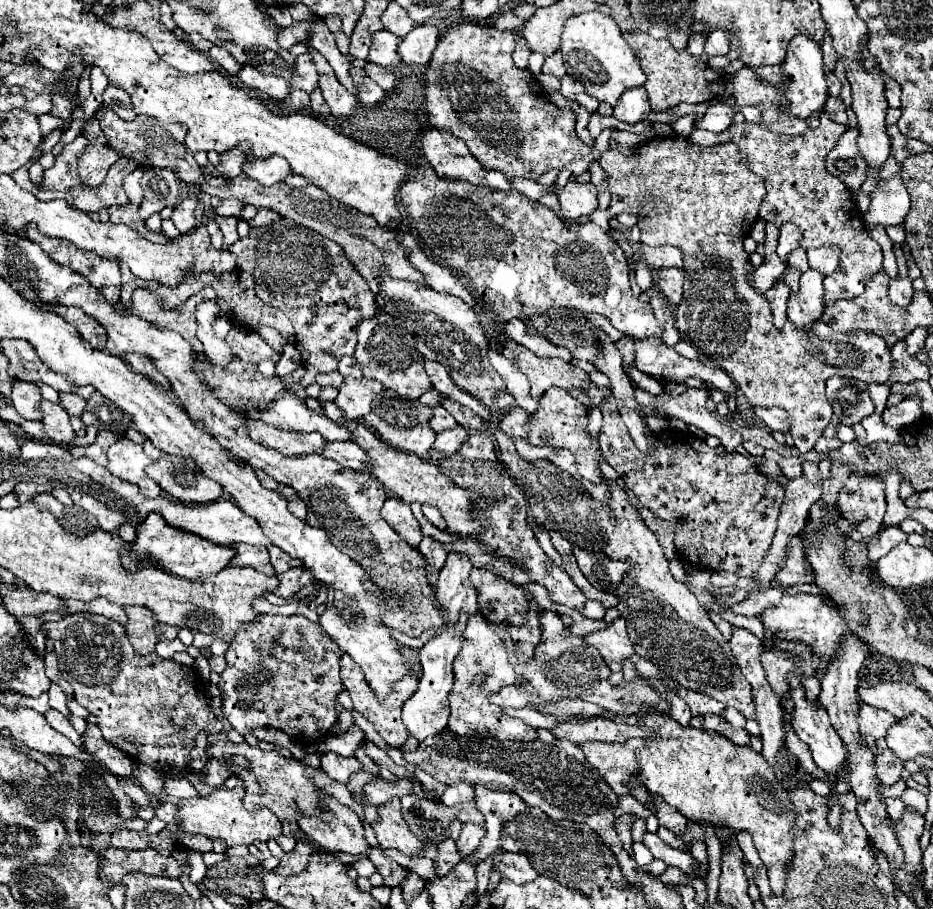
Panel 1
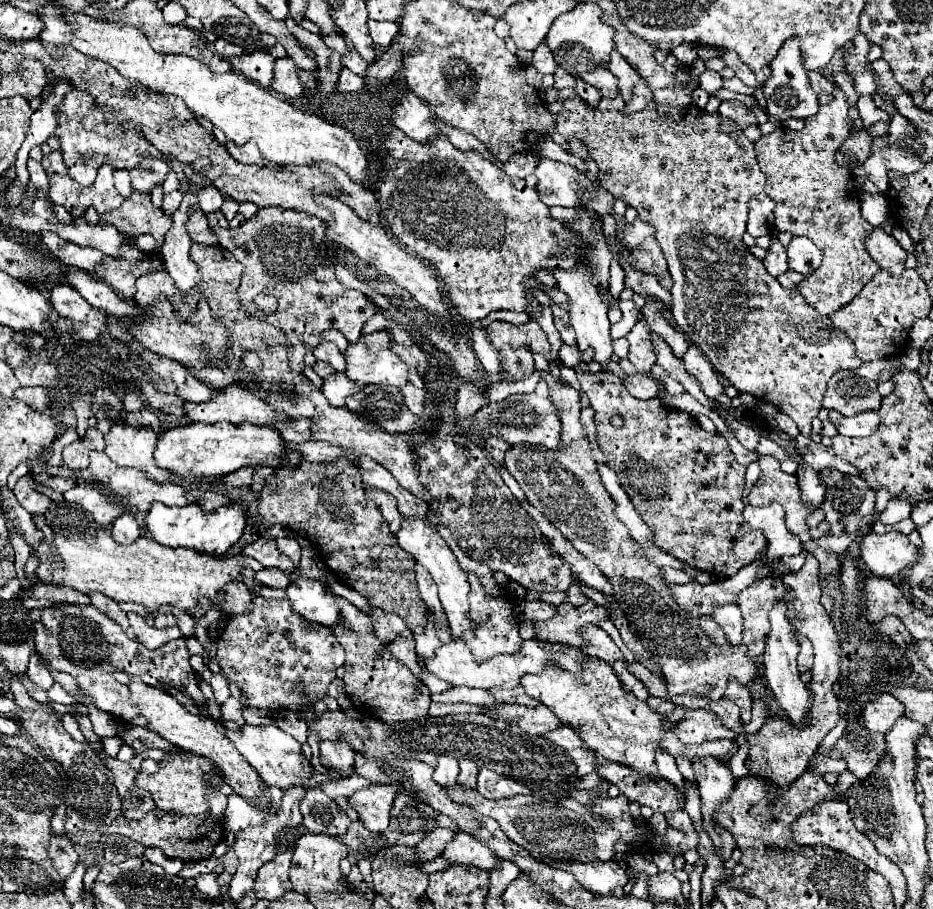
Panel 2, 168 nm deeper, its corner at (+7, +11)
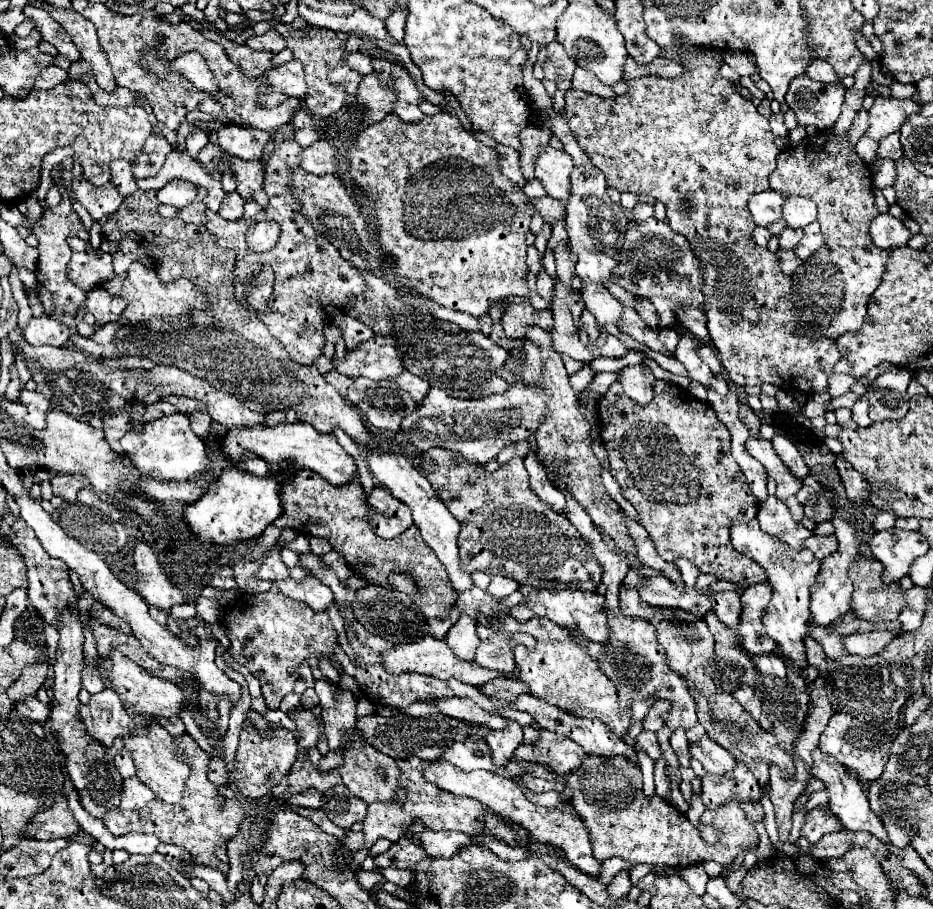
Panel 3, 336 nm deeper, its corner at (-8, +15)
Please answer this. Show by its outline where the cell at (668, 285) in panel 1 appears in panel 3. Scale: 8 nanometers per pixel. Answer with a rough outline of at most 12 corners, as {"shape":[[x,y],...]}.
{"shape":[[628,220],[612,282],[648,298],[662,328],[704,308],[704,276],[668,222]]}

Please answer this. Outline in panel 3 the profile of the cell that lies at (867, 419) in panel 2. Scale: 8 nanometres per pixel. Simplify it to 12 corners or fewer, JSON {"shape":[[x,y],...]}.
{"shape":[[858,398],[852,406],[852,420],[858,426],[868,426],[866,398]]}

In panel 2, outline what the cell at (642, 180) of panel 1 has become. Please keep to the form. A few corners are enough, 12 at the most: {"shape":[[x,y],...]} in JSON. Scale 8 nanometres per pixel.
{"shape":[[569,98],[677,328],[811,436],[845,332],[741,236],[765,174],[693,104]]}

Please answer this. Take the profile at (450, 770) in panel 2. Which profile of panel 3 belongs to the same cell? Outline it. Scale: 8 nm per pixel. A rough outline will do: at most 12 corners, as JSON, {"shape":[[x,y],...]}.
{"shape":[[484,738],[452,742],[444,760],[460,770],[496,770]]}

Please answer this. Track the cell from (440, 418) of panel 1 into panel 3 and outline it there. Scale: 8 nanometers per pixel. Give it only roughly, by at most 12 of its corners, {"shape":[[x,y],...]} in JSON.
{"shape":[[408,370],[394,378],[414,402],[422,402],[430,388],[426,380]]}

